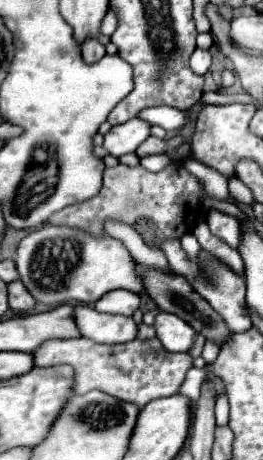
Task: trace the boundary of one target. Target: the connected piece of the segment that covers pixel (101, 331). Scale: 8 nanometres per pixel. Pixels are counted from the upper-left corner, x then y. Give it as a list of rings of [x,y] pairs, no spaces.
[[[90,305],[74,307],[74,319],[82,337],[88,337],[96,343],[128,343],[138,335],[138,325],[132,317],[98,313]]]

